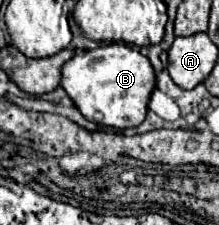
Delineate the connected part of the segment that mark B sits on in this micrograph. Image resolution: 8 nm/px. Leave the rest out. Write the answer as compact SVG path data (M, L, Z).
M109 43L93 51L77 51L75 57L63 65L61 87L85 119L113 129L127 129L137 127L147 115L149 97L155 89L155 71L151 61L135 47Z

